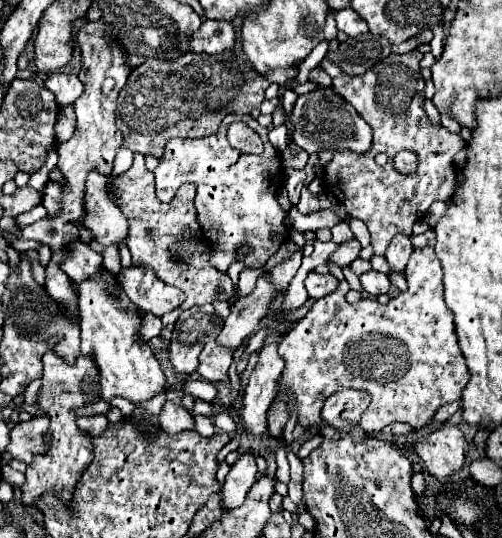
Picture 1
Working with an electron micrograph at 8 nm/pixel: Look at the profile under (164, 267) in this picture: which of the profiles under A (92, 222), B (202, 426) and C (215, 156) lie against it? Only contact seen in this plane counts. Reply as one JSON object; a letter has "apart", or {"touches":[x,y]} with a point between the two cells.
{"A":{"touches":[119,208]},"B":"apart","C":{"touches":[202,230]}}

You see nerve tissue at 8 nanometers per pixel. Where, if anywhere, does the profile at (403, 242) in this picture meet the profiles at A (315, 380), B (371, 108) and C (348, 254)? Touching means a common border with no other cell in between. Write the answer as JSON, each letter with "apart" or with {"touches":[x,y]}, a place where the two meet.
{"A":{"touches":[408,259]},"B":{"touches":[393,238]},"C":"apart"}

